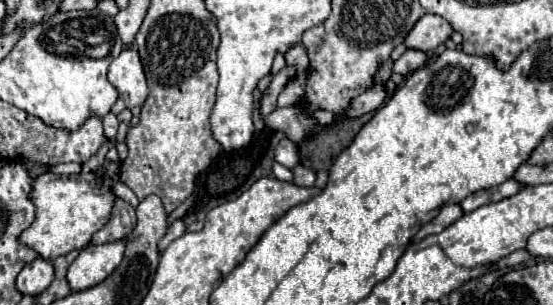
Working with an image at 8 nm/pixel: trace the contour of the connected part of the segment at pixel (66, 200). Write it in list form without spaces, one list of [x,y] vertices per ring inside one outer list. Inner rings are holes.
[[[46,171],[34,177],[28,197],[36,207],[36,219],[20,233],[18,241],[34,249],[42,259],[52,261],[74,249],[82,249],[92,235],[106,225],[116,195],[110,191],[110,187],[96,179],[92,171],[78,175],[54,175]]]

